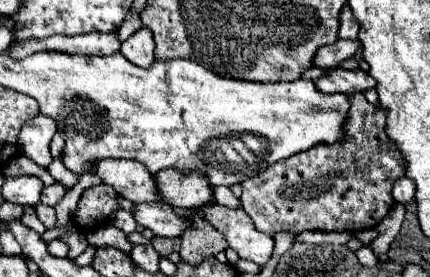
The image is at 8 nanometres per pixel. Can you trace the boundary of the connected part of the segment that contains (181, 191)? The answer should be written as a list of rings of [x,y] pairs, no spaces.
[[[162,170],[154,174],[160,200],[168,206],[200,208],[212,200],[212,188],[202,174],[186,174],[178,170]]]

